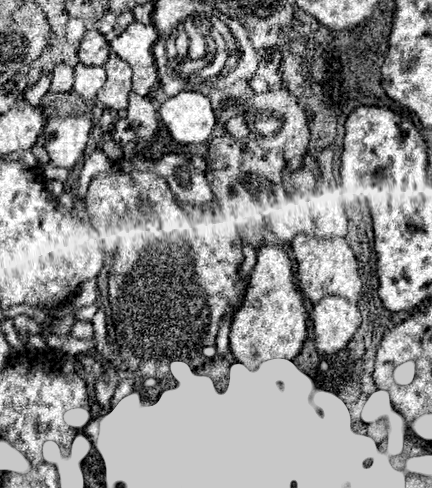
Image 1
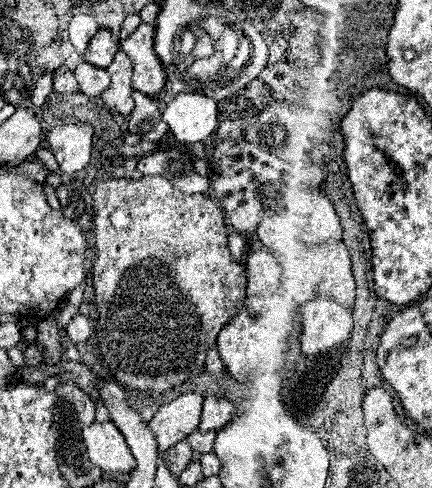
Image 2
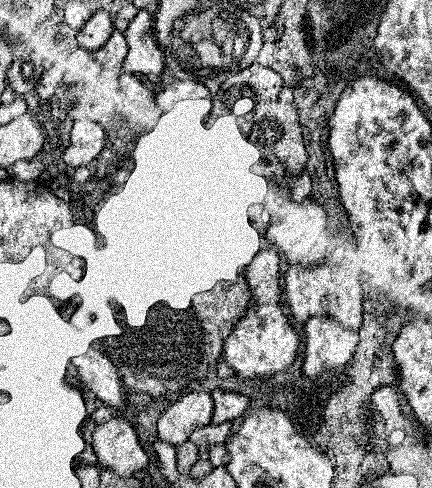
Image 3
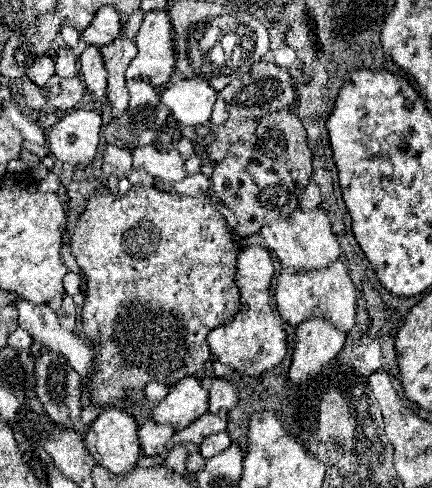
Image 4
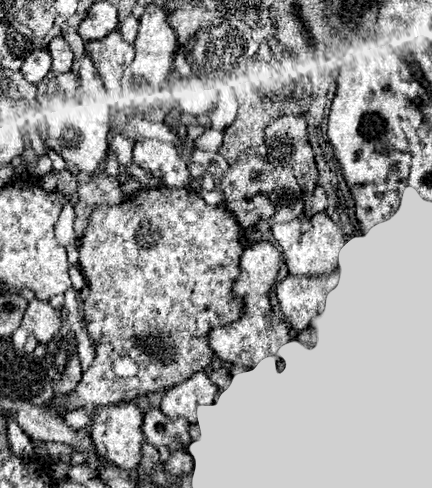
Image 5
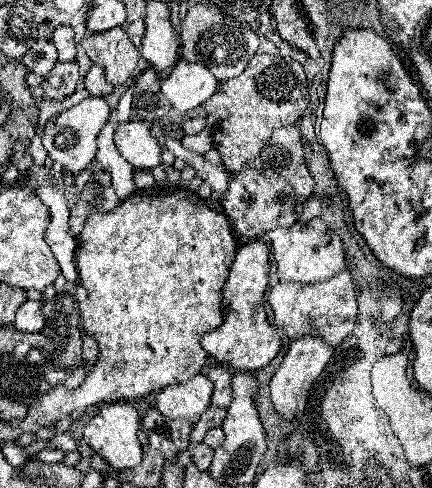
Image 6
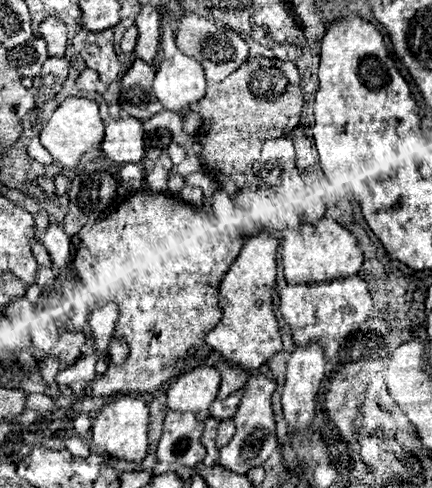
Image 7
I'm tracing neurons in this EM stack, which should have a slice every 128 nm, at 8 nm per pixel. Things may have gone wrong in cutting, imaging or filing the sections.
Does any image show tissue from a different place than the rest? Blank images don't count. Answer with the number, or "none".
none

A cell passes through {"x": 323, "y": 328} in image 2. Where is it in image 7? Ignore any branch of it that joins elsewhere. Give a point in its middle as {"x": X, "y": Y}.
{"x": 306, "y": 369}

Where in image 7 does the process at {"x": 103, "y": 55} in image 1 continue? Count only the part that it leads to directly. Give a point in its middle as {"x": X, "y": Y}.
{"x": 100, "y": 12}

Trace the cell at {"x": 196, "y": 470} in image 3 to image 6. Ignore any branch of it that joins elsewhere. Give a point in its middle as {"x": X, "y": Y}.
{"x": 202, "y": 454}

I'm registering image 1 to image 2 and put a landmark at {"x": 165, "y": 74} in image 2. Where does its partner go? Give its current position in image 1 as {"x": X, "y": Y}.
{"x": 158, "y": 69}

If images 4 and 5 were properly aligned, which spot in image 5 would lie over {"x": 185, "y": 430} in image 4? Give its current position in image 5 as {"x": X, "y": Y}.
{"x": 191, "y": 428}

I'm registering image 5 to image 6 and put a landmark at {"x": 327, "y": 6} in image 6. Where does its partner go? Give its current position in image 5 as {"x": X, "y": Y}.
{"x": 321, "y": 8}

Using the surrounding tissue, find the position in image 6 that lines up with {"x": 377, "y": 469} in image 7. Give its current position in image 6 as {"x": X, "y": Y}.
{"x": 369, "y": 473}

